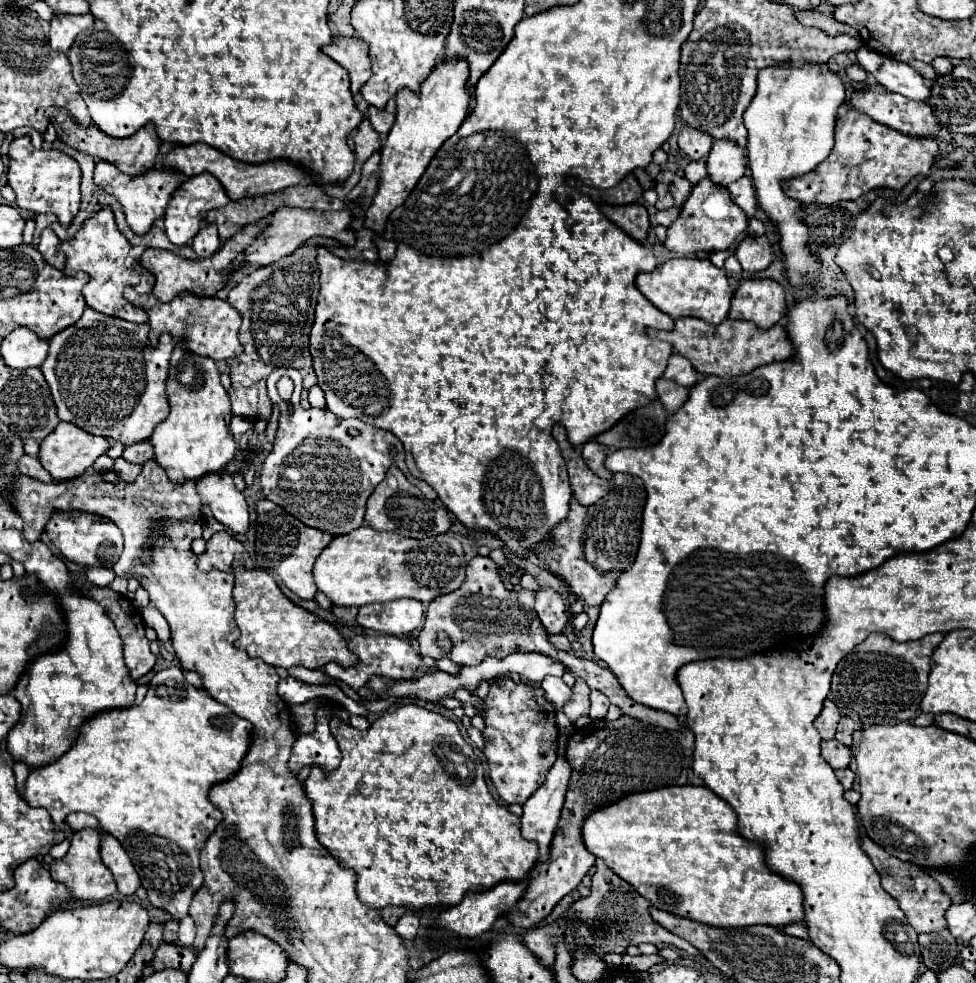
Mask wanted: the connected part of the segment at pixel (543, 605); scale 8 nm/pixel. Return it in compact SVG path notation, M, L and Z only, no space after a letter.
M541 587L537 591L535 611L537 611L543 627L547 629L547 633L551 633L551 635L563 633L563 629L567 625L567 609L565 609L565 603L559 593L555 593L553 589Z

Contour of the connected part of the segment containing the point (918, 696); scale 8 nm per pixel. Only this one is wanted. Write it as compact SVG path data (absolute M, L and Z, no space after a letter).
M871 633L839 661L833 673L829 699L835 701L843 715L859 717L863 727L913 721L919 713L919 703L927 689L931 655L943 637L943 633L933 633L919 641L897 643L883 633Z

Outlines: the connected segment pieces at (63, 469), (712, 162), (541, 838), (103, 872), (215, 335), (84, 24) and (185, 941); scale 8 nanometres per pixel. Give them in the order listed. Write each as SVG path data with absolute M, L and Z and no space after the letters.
M61 421L55 427L55 431L41 441L39 461L51 473L51 477L55 481L67 481L67 479L75 479L81 473L85 473L95 463L95 459L101 457L107 449L109 449L109 441L107 439L83 433L83 429L75 429L75 425L67 425L67 423Z
M715 141L707 157L711 181L721 187L727 187L729 183L741 179L747 169L745 157L747 155L743 149L739 149L739 145L731 145L731 141Z
M565 755L557 757L555 765L547 775L547 781L523 805L521 835L527 841L539 843L539 859L545 859L549 855L549 845L555 833L555 825L559 823L569 775L571 775L569 761L565 759Z
M81 829L73 835L71 847L67 855L61 859L61 863L67 865L67 877L65 879L55 879L61 881L71 889L71 899L73 901L103 901L105 897L111 897L117 887L113 881L111 871L103 865L99 857L99 833L97 829Z
M133 287L125 289L125 297L129 303L133 303L135 307L143 309L149 315L149 325L151 325L149 341L151 341L151 345L155 345L159 341L161 333L169 333L173 337L179 337L187 351L193 351L197 355L205 355L213 361L231 359L231 357L237 357L243 353L243 347L237 339L241 317L227 301L221 301L217 297L197 297L193 293L181 293L173 301L161 303L153 293L139 295L139 293L135 293Z
M91 13L85 15L55 15L51 19L49 45L55 51L69 51L75 37L93 25Z
M187 915L185 919L179 921L179 945L183 947L191 947L195 939L195 923L193 919Z

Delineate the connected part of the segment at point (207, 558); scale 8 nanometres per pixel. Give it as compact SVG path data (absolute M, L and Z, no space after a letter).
M219 531L215 533L205 547L205 553L201 553L197 557L197 567L201 571L211 571L211 569L219 569L219 571L233 571L231 563L235 559L239 559L243 555L245 547L243 543L239 543L237 539L233 539L231 533L227 531Z

